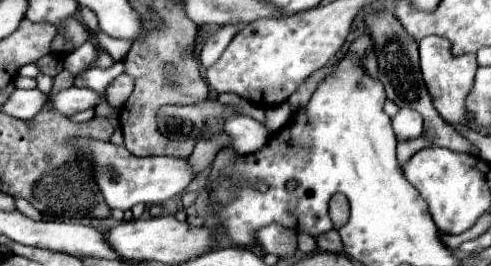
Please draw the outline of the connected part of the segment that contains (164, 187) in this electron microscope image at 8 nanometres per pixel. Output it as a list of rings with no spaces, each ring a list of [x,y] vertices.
[[[75,139],[73,145],[77,151],[87,157],[93,157],[93,171],[95,181],[99,183],[99,189],[103,191],[103,197],[111,209],[127,211],[137,203],[145,205],[161,205],[167,199],[181,195],[187,185],[195,179],[195,171],[191,169],[189,157],[167,157],[167,155],[153,155],[153,157],[135,157],[125,147],[103,143],[103,141],[91,141],[91,139]]]

